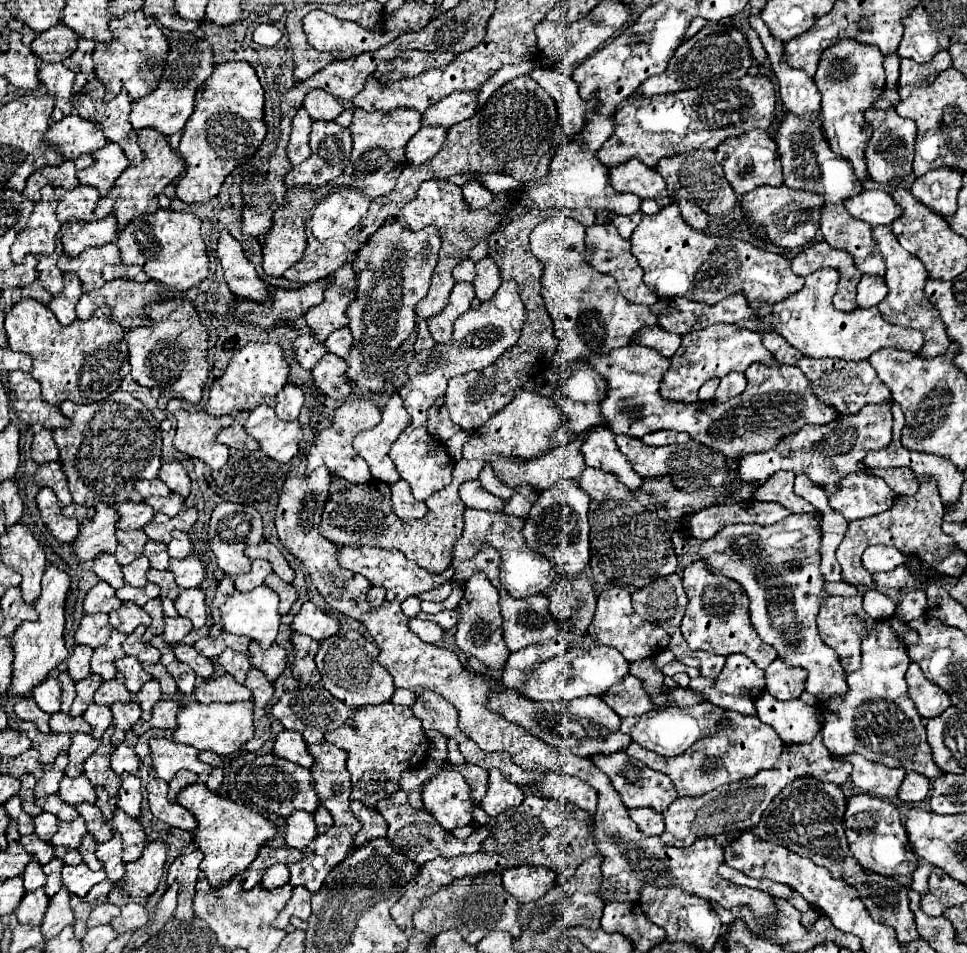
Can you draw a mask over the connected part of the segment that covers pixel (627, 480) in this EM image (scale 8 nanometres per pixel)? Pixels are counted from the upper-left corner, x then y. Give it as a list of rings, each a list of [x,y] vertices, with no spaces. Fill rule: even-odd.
[[[591,426],[581,434],[573,434],[571,440],[581,440],[581,454],[585,456],[585,464],[593,468],[601,468],[605,472],[613,472],[629,490],[641,486],[641,476],[633,472],[627,458],[619,452],[613,432],[605,426]]]

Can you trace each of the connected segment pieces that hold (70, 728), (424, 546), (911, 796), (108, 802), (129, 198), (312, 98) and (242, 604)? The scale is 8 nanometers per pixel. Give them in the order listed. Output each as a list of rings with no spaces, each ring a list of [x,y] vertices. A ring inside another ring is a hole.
[[[55,712],[51,714],[51,720],[49,720],[49,726],[51,726],[51,732],[91,732],[89,724],[83,720],[83,716],[75,716],[75,718],[69,718],[65,712]]]
[[[459,460],[453,466],[453,482],[445,486],[443,490],[435,492],[425,500],[429,514],[421,520],[403,522],[395,512],[393,504],[389,500],[389,486],[383,482],[369,482],[369,484],[353,484],[341,492],[335,492],[329,496],[323,508],[323,520],[319,526],[319,532],[331,540],[337,546],[353,544],[357,548],[363,546],[375,546],[375,548],[397,548],[401,550],[409,560],[417,562],[421,568],[425,568],[431,574],[445,572],[451,566],[453,558],[453,544],[461,538],[463,532],[463,512],[465,504],[461,504],[459,498],[459,486],[467,480],[477,478],[479,470],[485,466],[481,460]]]
[[[907,774],[897,798],[903,802],[921,802],[927,798],[927,792],[931,788],[931,780],[921,774]]]
[[[95,788],[95,792],[97,792],[97,806],[101,808],[101,812],[103,812],[103,818],[105,820],[111,820],[113,818],[113,804],[115,804],[115,798],[111,798],[103,788]]]
[[[143,128],[139,132],[139,144],[145,152],[143,162],[139,166],[127,166],[125,172],[121,172],[121,176],[109,190],[109,194],[103,196],[95,208],[95,218],[103,218],[115,212],[119,228],[123,228],[129,220],[133,220],[135,216],[143,212],[157,212],[159,208],[157,194],[187,170],[187,164],[183,162],[183,158],[169,146],[167,136],[161,136],[161,132],[157,132],[155,128]]]
[[[311,90],[305,96],[303,108],[313,120],[335,120],[345,110],[343,104],[337,98],[329,96],[325,90]]]
[[[261,584],[249,592],[235,592],[221,608],[221,618],[223,618],[223,628],[225,632],[231,634],[243,634],[249,636],[251,640],[257,640],[261,644],[261,648],[269,648],[279,632],[279,596],[277,592],[273,592],[269,586]]]

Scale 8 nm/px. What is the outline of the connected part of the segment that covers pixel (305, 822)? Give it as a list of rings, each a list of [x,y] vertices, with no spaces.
[[[299,810],[287,818],[287,832],[285,832],[287,846],[303,850],[315,836],[317,836],[317,826],[313,814]]]

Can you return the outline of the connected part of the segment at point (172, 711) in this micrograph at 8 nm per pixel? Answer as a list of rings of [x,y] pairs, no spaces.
[[[175,700],[157,702],[153,708],[153,718],[149,722],[143,722],[143,720],[137,722],[137,724],[143,724],[143,726],[139,726],[137,734],[149,730],[149,726],[151,728],[163,728],[163,730],[177,730],[177,712],[179,710],[181,710],[181,704]]]

